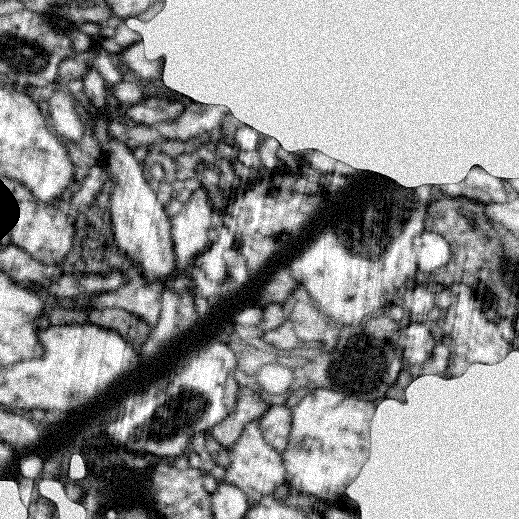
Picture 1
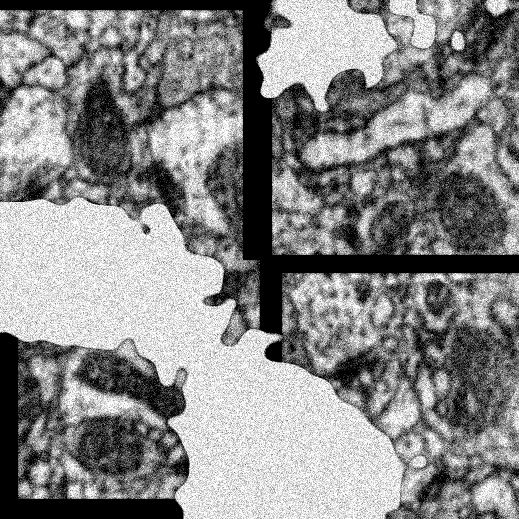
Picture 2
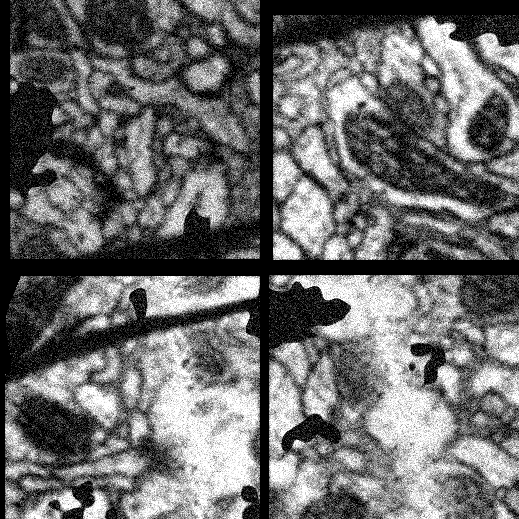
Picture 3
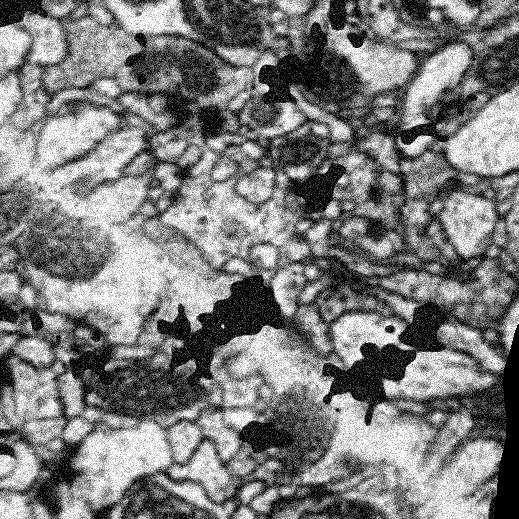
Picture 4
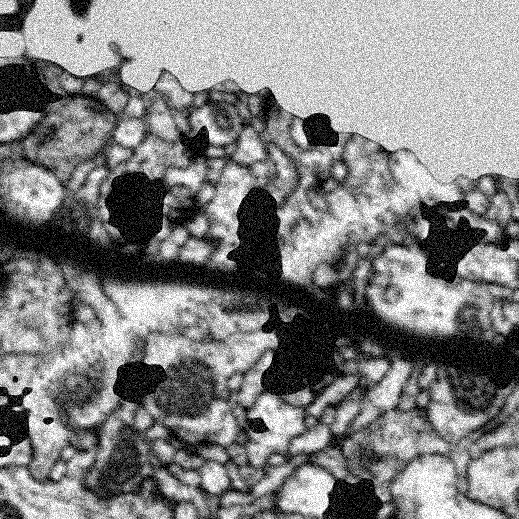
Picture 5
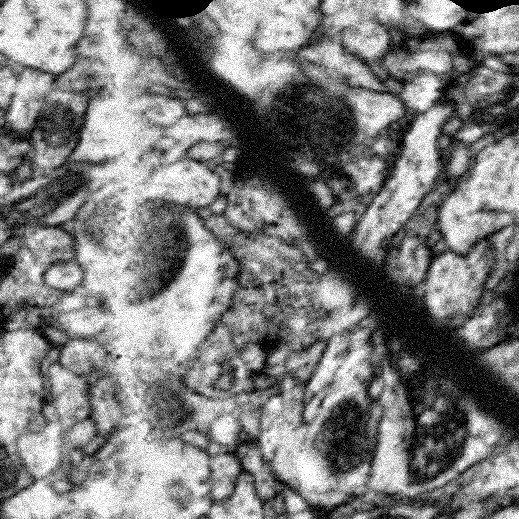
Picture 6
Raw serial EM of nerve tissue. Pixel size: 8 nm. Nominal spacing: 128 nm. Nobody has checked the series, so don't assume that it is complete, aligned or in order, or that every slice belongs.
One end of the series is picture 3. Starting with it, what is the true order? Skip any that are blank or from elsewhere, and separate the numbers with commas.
3, 1, 6, 2, 4, 5

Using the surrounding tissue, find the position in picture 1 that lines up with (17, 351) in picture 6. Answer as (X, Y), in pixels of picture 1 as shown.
(476, 329)

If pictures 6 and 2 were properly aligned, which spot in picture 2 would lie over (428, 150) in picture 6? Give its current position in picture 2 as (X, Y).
(434, 106)

